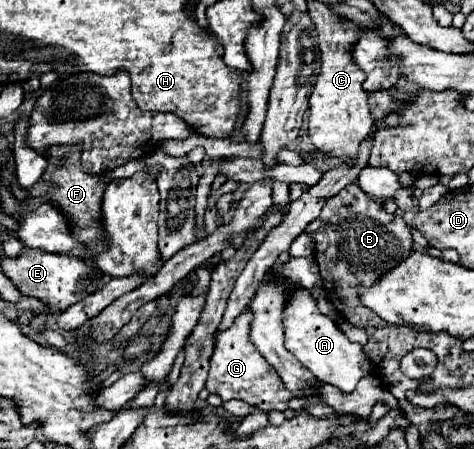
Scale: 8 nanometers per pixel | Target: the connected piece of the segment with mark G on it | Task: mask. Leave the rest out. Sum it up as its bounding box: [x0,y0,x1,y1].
[206,307,296,419]

